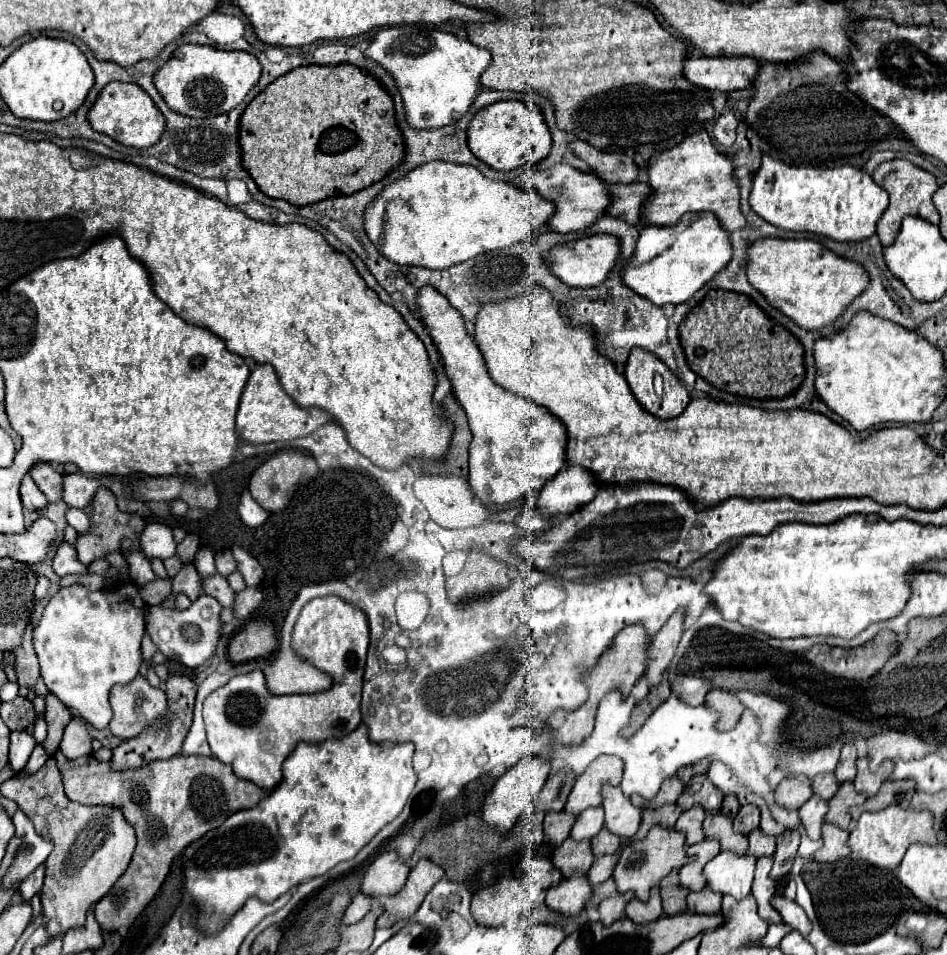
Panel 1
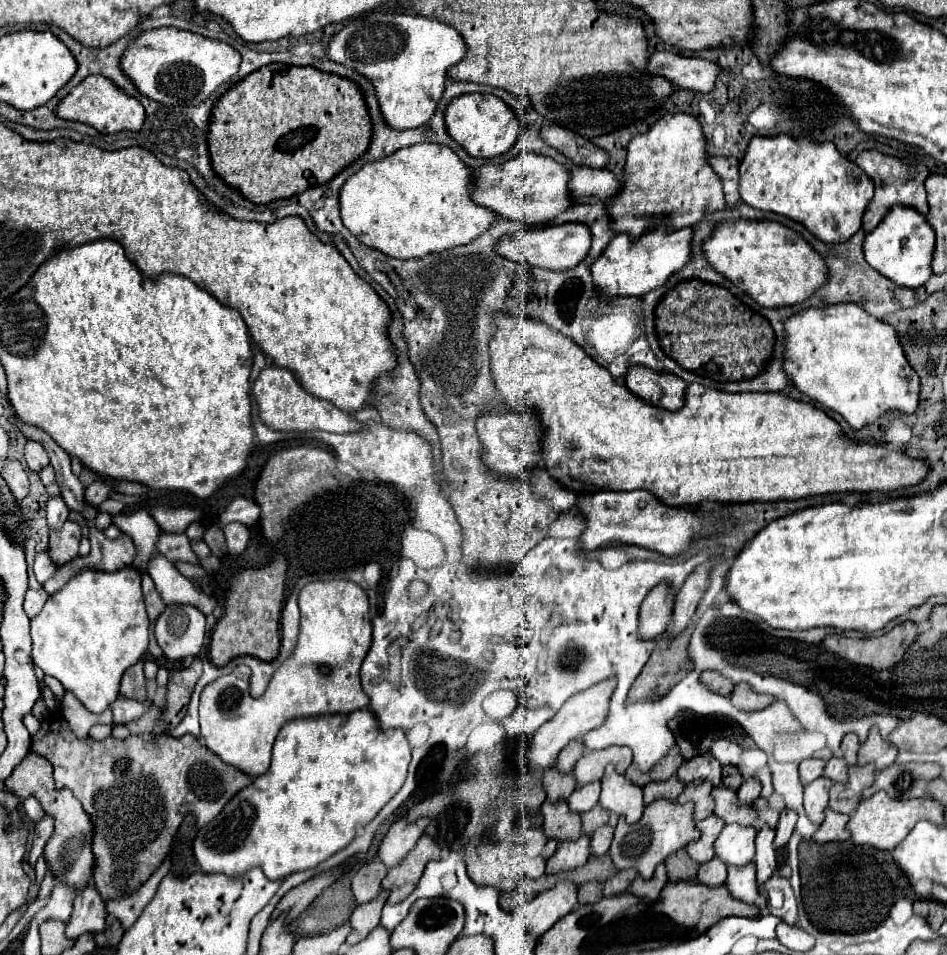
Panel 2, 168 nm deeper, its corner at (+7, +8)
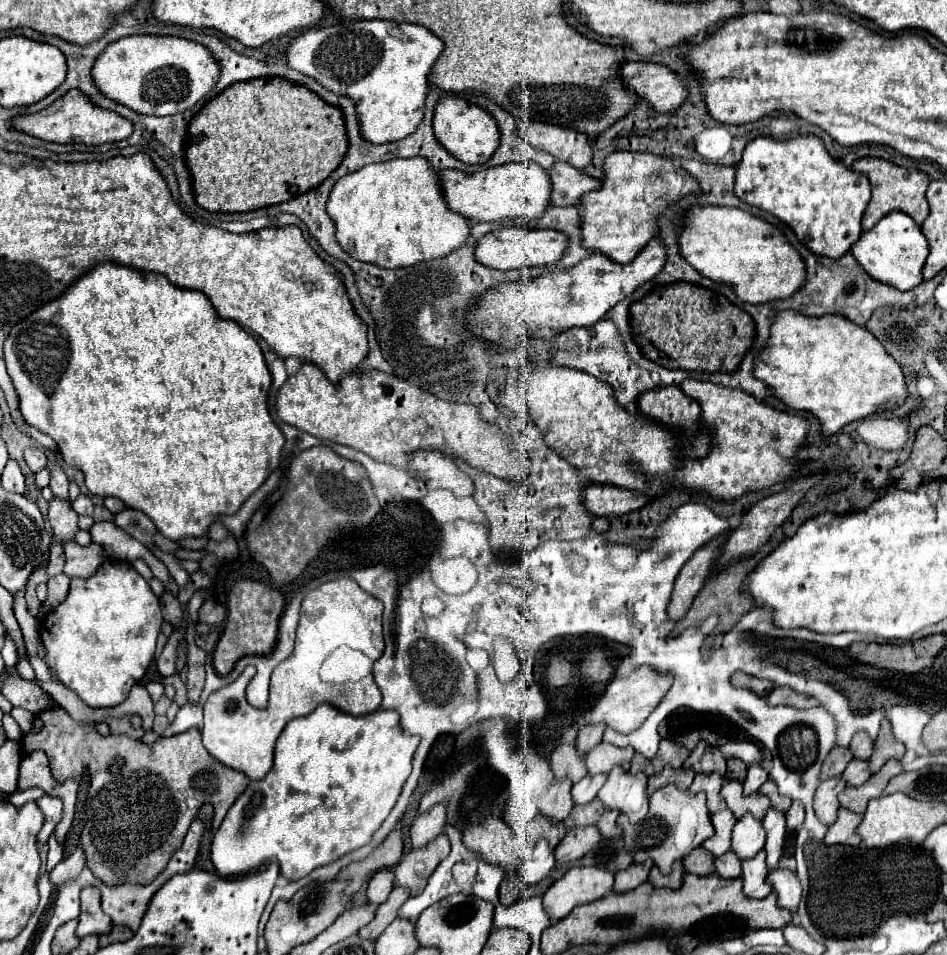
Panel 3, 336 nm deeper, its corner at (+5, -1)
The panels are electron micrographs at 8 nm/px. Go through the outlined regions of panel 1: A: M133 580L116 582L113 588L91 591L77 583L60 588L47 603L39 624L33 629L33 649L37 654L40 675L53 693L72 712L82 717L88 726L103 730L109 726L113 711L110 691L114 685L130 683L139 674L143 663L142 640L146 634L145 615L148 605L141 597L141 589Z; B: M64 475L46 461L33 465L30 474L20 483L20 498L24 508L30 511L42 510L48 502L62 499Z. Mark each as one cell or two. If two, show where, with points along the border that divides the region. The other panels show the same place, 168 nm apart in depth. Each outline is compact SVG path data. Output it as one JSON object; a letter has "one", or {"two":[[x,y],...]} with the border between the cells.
{"A":"one","B":{"two":[[30,473],[30,477],[47,502]]}}

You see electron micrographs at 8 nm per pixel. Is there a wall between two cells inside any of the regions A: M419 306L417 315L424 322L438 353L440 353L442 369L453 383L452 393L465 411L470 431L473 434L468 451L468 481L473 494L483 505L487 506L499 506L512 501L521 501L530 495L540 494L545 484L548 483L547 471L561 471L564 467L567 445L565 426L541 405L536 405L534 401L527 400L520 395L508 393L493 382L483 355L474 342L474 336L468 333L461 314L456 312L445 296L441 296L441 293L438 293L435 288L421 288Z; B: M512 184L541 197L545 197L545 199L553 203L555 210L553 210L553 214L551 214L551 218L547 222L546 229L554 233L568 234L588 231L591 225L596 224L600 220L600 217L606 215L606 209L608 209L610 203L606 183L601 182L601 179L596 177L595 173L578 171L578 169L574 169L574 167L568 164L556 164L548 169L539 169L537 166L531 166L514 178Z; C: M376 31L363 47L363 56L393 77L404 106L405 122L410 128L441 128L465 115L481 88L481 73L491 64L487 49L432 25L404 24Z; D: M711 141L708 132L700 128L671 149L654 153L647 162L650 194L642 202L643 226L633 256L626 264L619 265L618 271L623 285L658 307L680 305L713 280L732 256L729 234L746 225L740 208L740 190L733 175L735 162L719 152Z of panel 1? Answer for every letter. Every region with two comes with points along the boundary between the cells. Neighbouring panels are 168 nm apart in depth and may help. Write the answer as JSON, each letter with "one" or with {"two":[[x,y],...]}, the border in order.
{"A":"one","B":"one","C":"one","D":{"two":[[643,225],[645,223],[658,225],[674,224],[685,212],[709,211],[728,234]]}}

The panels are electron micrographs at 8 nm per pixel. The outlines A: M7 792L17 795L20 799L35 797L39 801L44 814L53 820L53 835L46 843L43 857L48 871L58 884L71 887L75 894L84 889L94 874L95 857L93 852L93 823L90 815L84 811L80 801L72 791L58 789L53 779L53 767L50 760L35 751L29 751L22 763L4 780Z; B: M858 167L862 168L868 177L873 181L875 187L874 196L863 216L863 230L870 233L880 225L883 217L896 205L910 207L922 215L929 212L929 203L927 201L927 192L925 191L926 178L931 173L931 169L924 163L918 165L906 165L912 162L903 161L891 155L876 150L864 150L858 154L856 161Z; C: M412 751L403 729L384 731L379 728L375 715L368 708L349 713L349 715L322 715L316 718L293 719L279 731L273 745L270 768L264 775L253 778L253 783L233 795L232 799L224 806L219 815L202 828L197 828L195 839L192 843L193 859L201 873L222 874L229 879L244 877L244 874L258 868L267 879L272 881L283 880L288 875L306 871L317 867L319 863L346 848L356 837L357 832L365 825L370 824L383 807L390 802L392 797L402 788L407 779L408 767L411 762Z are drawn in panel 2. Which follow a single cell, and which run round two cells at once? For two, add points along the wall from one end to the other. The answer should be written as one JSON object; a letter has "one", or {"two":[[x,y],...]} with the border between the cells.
{"A":"one","B":"one","C":"one"}

